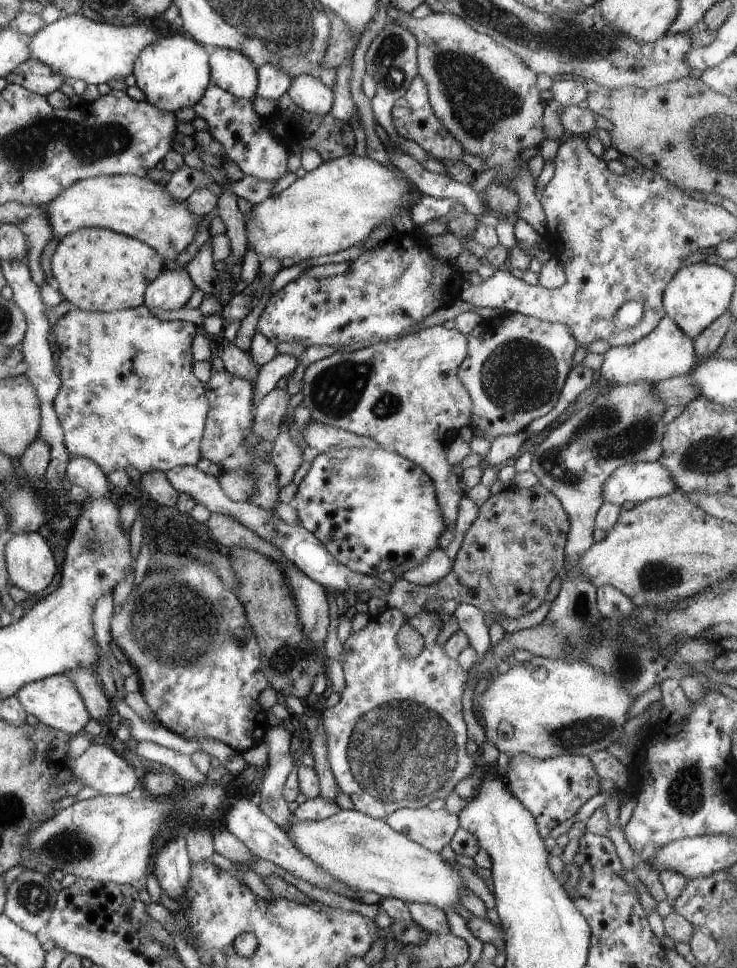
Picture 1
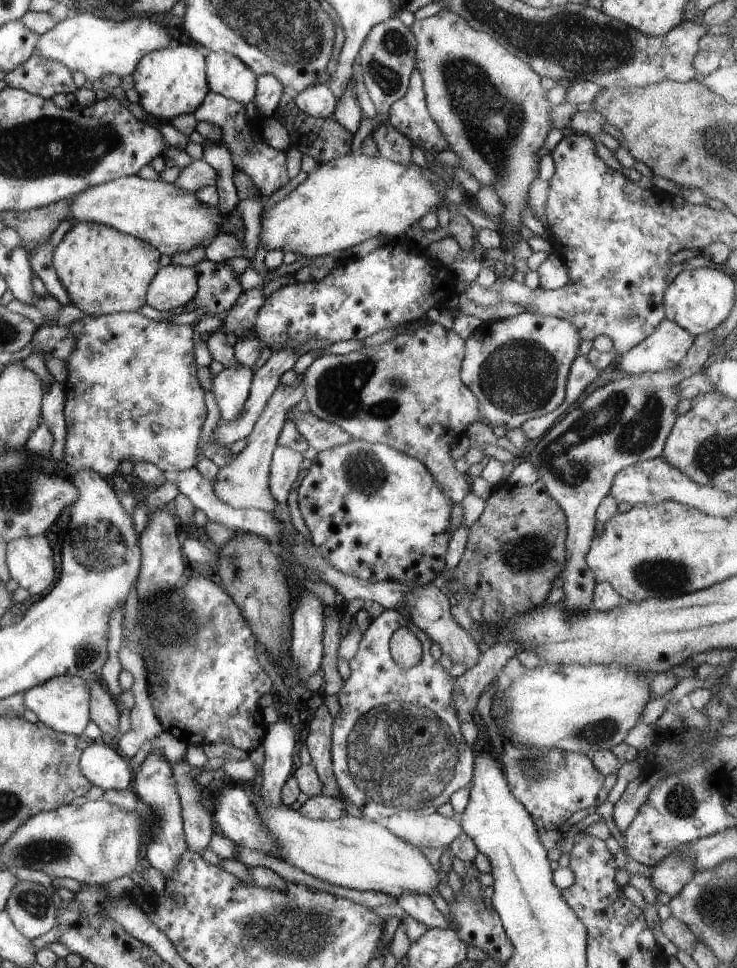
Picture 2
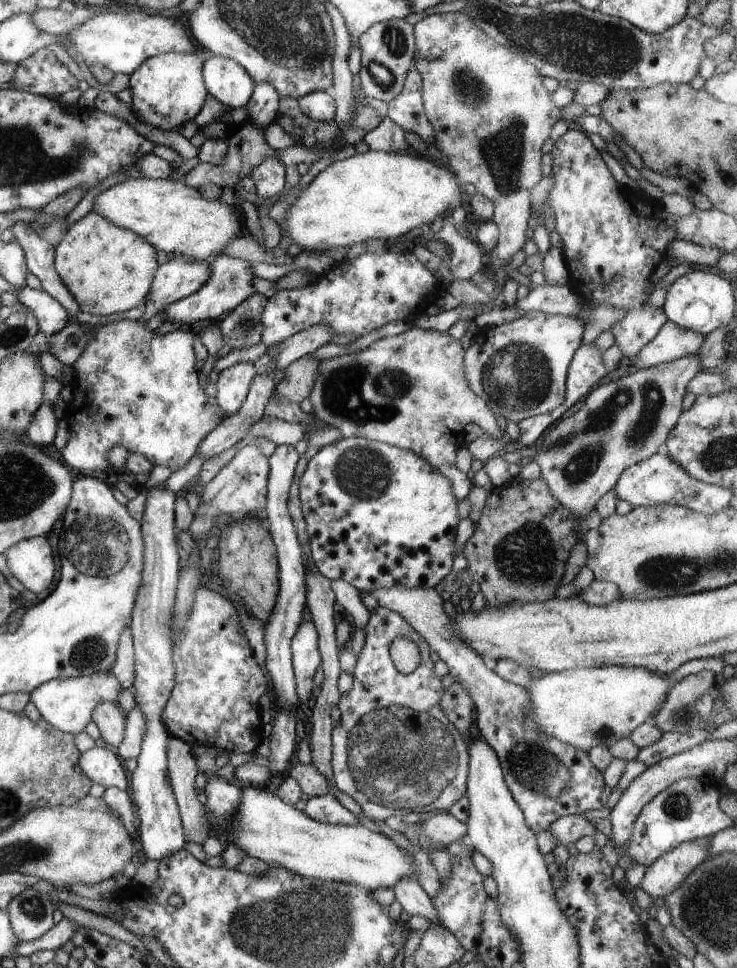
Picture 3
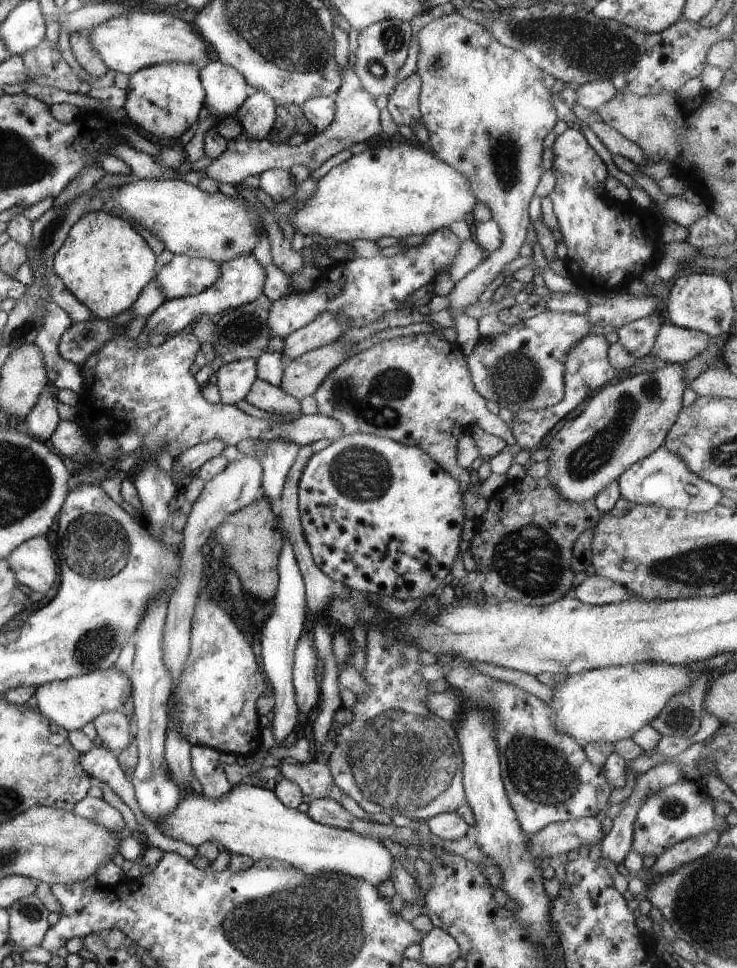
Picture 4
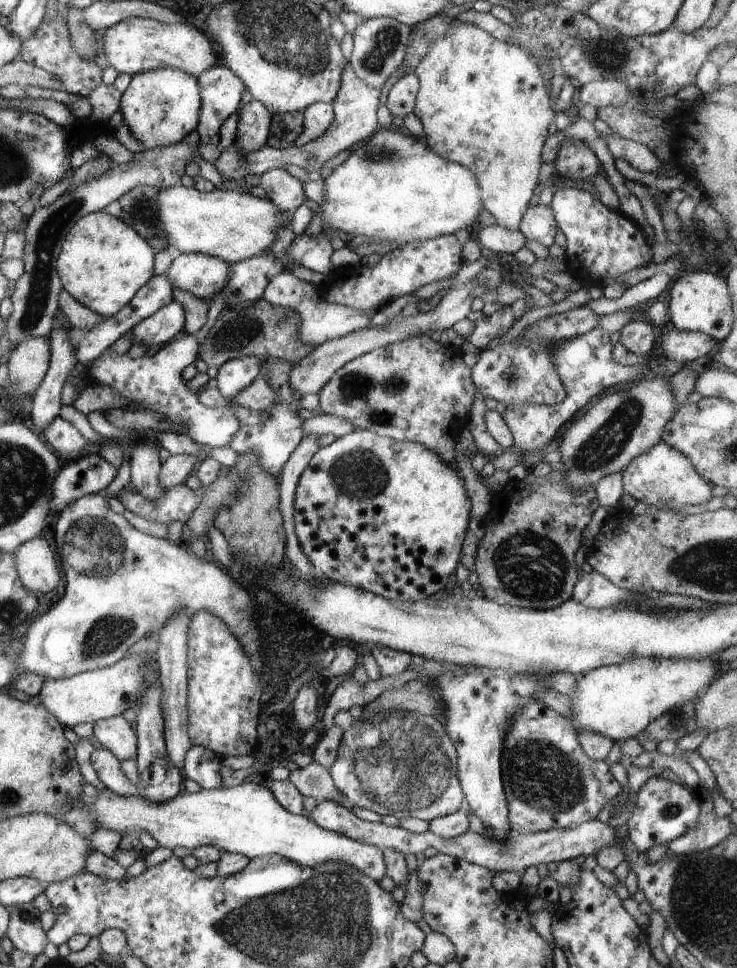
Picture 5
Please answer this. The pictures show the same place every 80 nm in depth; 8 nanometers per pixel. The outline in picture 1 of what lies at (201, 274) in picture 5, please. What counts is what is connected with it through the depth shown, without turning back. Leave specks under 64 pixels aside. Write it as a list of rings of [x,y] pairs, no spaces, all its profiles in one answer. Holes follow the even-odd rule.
[[[167,269],[148,285],[145,290],[144,305],[148,310],[176,310],[182,308],[190,300],[195,284],[188,271]]]

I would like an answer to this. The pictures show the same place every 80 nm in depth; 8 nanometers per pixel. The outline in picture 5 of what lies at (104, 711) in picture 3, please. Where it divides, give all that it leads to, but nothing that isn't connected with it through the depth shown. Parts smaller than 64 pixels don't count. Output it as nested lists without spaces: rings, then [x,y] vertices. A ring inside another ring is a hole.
[[[122,715],[98,720],[98,723],[94,724],[93,734],[101,747],[110,750],[119,762],[128,758],[137,759],[135,728]]]

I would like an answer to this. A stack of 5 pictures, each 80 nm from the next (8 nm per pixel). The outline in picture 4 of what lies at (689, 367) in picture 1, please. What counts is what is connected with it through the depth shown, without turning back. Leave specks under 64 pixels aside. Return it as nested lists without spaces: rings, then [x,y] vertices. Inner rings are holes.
[[[666,320],[658,330],[649,356],[665,363],[686,365],[710,346],[710,340],[702,332],[679,328]]]

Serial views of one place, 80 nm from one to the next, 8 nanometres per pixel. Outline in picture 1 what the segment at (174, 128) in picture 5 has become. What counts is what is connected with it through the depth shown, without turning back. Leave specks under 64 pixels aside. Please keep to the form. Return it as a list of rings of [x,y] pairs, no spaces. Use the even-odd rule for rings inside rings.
[[[184,32],[182,36],[161,36],[154,44],[149,44],[135,60],[132,74],[136,78],[136,86],[144,93],[145,100],[158,110],[174,113],[180,108],[192,108],[204,96],[205,90],[212,86],[209,69],[210,50]]]

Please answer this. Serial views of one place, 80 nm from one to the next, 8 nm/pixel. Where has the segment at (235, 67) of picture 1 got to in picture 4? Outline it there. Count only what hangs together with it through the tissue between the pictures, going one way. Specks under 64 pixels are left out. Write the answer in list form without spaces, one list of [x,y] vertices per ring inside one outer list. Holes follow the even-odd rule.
[[[217,59],[200,70],[200,83],[206,94],[203,113],[210,117],[224,118],[238,113],[244,102],[257,92],[234,66]]]

